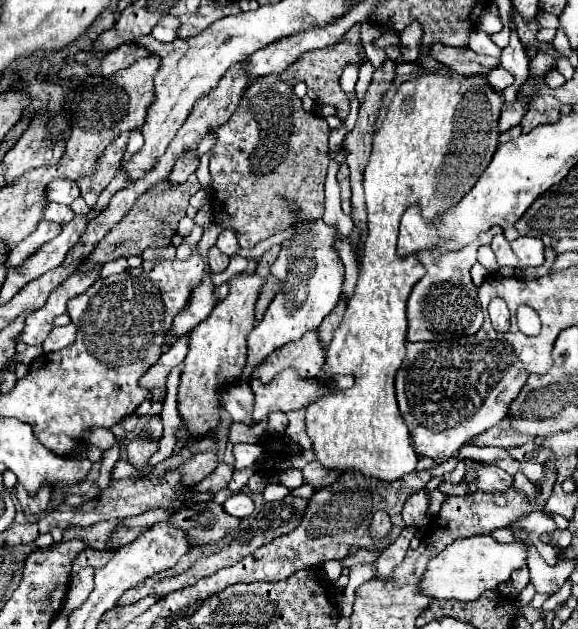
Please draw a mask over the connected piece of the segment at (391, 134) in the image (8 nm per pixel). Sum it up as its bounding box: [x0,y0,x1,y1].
[307,73,503,481]

